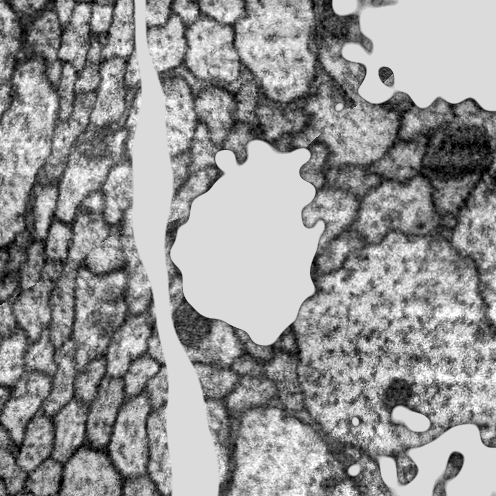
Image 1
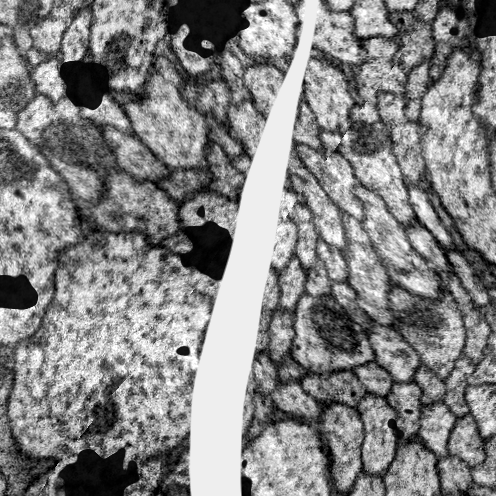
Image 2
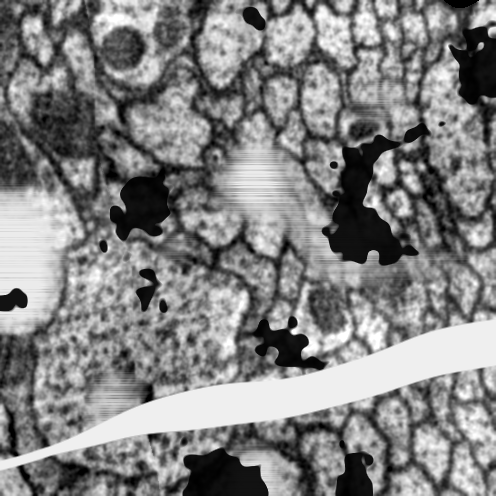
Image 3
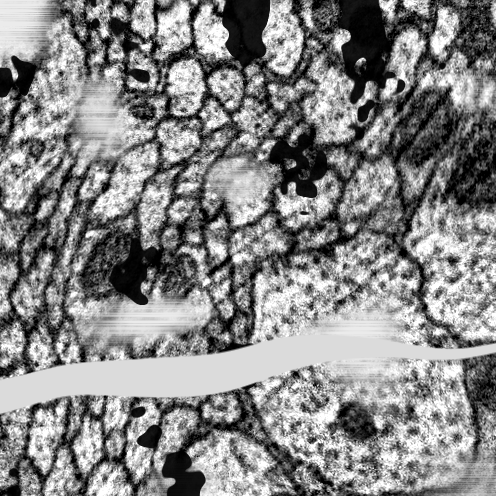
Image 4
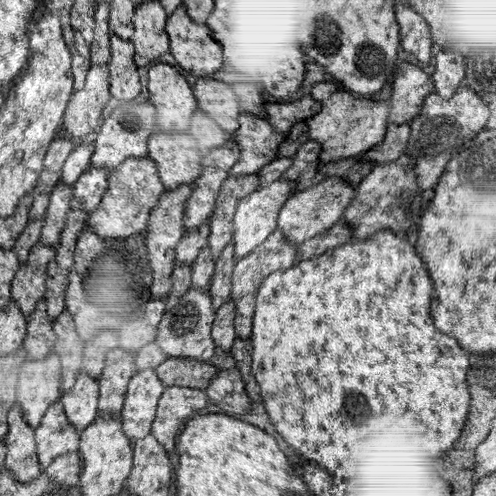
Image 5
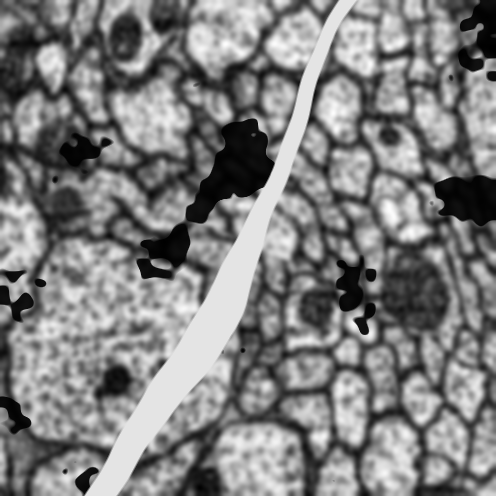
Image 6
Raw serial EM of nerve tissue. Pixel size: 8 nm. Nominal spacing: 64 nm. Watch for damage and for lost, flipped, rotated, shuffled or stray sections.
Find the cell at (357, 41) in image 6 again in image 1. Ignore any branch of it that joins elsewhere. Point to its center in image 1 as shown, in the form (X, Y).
(165, 46)

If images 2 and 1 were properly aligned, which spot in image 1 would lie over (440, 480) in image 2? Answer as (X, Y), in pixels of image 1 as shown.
(61, 482)

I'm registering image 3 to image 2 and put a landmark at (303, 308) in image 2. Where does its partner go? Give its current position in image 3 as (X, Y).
(304, 299)

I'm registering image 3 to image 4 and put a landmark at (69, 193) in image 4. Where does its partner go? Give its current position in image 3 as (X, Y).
(419, 201)

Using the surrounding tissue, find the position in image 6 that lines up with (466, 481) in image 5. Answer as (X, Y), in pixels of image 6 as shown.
(11, 470)

